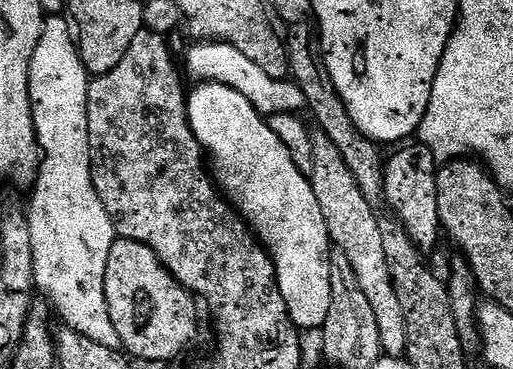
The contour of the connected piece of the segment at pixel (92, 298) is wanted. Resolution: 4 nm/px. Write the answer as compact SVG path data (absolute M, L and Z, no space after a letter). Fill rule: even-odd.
M48 17L43 23L41 40L37 40L37 48L29 64L31 115L35 121L41 151L39 172L33 183L35 191L31 194L31 207L25 210L33 244L35 285L42 293L44 290L48 294L46 297L54 313L63 317L62 325L66 329L75 330L110 350L119 350L117 328L113 328L105 300L105 264L109 264L109 248L113 248L117 235L109 212L105 212L105 204L101 204L101 196L97 196L97 188L93 188L87 115L88 85L89 75L79 55L79 44L75 40L70 21L66 17Z

